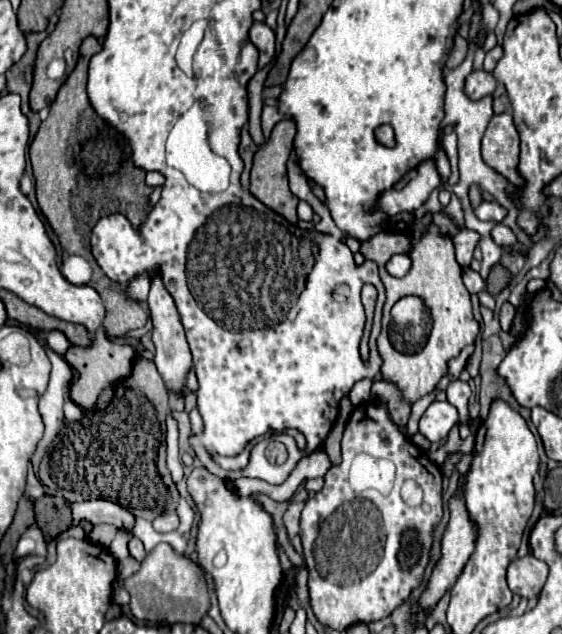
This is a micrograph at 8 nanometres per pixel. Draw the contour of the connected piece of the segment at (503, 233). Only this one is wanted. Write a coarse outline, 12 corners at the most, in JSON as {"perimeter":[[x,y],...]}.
{"perimeter":[[497,224],[491,238],[499,246],[513,246],[515,234],[511,228]]}

